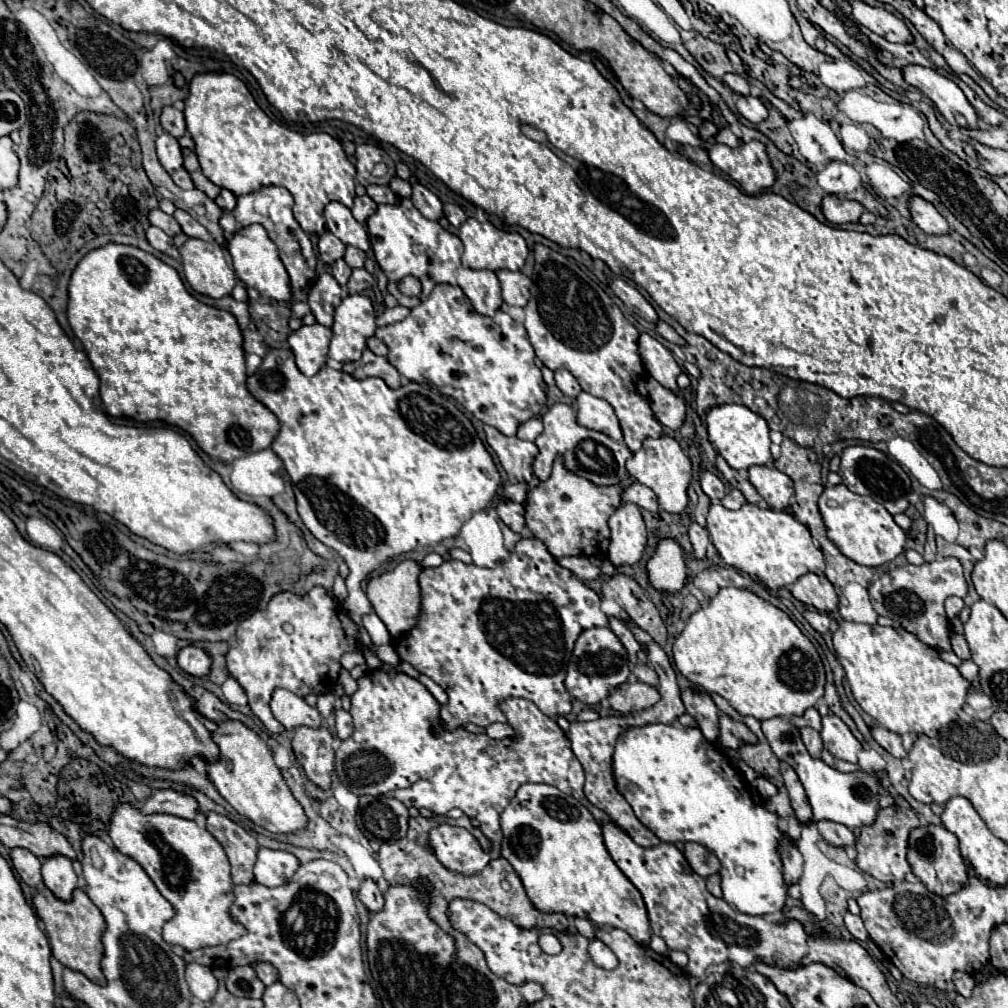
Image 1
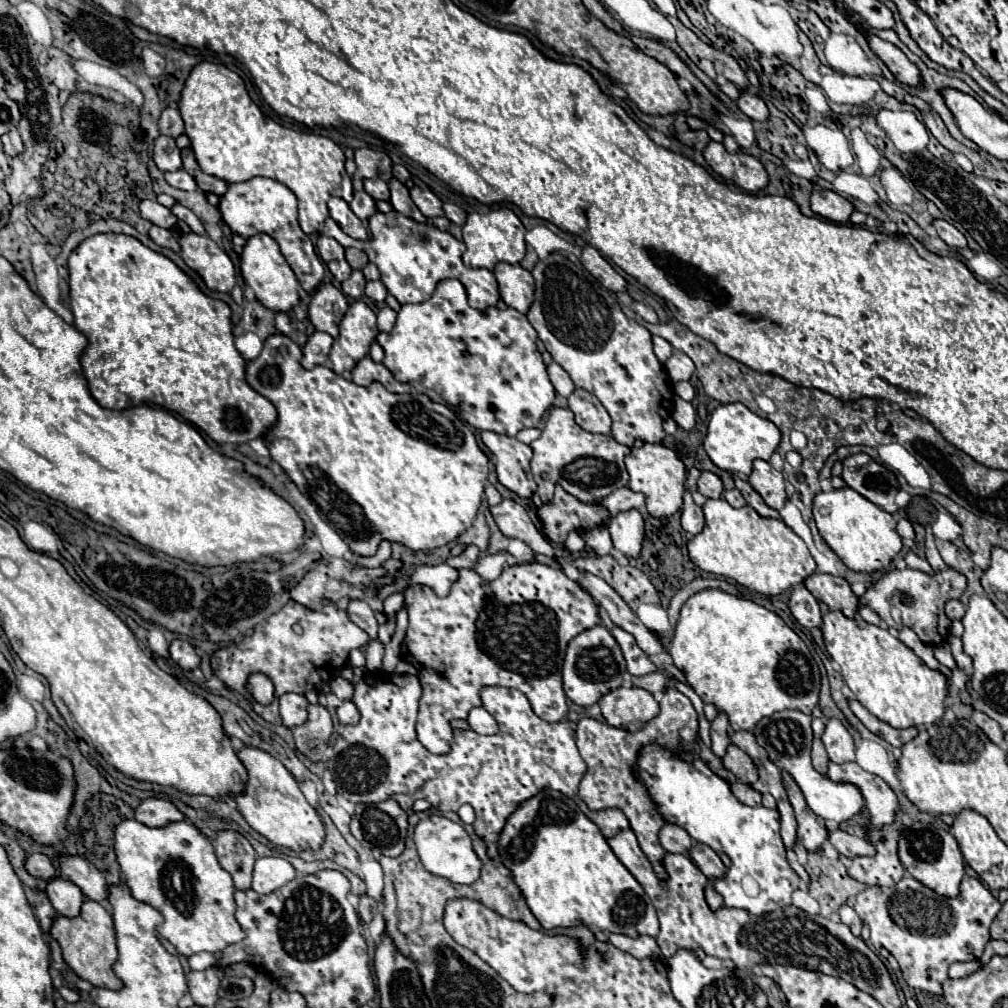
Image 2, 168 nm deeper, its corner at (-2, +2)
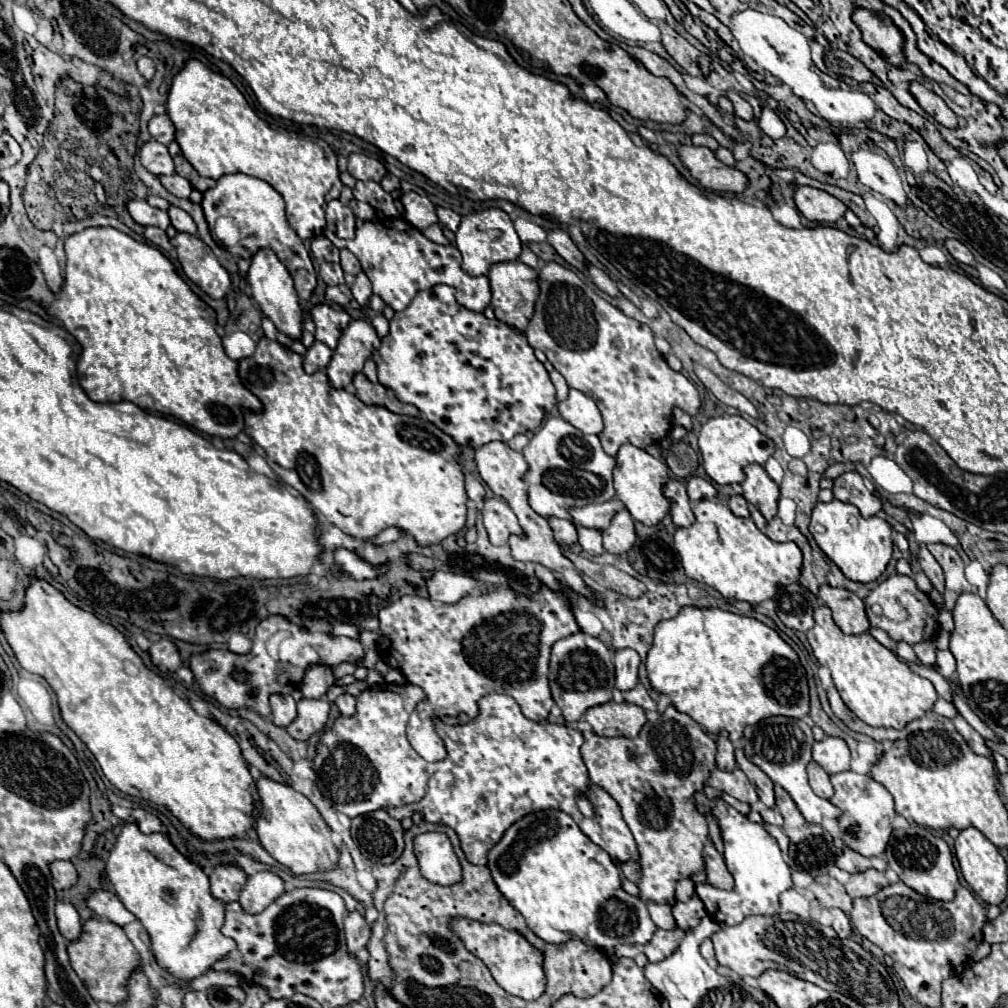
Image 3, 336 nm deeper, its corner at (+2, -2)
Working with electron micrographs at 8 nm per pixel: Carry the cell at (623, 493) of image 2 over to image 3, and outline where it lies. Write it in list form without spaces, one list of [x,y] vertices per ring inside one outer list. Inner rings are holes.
[[[605,501],[599,505],[585,505],[585,507],[577,507],[573,511],[569,511],[571,515],[571,523],[577,527],[589,527],[589,529],[597,529],[603,531],[605,527],[609,527],[611,517],[615,515],[615,511],[623,509],[621,501]]]

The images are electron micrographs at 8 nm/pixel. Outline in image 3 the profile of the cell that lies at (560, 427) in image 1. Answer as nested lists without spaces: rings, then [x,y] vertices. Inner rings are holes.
[[[549,417],[521,453],[529,463],[529,471],[525,475],[529,483],[529,505],[545,519],[569,519],[569,509],[573,507],[605,503],[615,497],[615,459],[603,451],[597,435],[585,435],[561,417]]]

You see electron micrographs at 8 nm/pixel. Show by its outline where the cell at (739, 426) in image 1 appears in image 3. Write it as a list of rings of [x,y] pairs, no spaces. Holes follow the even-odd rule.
[[[725,415],[725,417],[713,417],[701,427],[699,451],[705,473],[719,485],[733,485],[733,483],[743,483],[745,465],[749,463],[763,465],[773,455],[775,447],[763,433],[759,433],[757,427],[753,427],[741,415]]]

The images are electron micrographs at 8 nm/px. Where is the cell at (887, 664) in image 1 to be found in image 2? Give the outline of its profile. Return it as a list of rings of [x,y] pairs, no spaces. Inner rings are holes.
[[[829,611],[823,615],[823,635],[829,655],[841,665],[845,683],[871,715],[895,729],[931,725],[943,717],[949,695],[947,675],[927,667],[887,629],[871,625],[859,615],[849,619],[841,611]]]

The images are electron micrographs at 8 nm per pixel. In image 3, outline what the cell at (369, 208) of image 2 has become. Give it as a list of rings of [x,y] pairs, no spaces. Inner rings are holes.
[[[351,199],[351,201],[349,201],[349,207],[353,209],[355,217],[359,217],[359,219],[363,219],[363,221],[369,221],[369,219],[375,217],[375,209],[373,209],[369,203],[361,203],[361,201],[357,201],[357,199]]]

